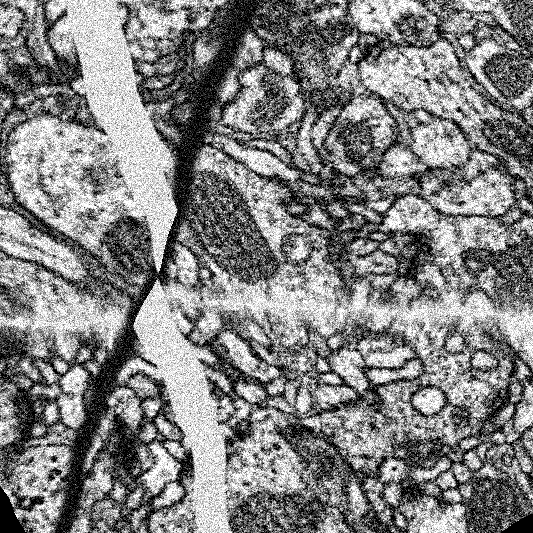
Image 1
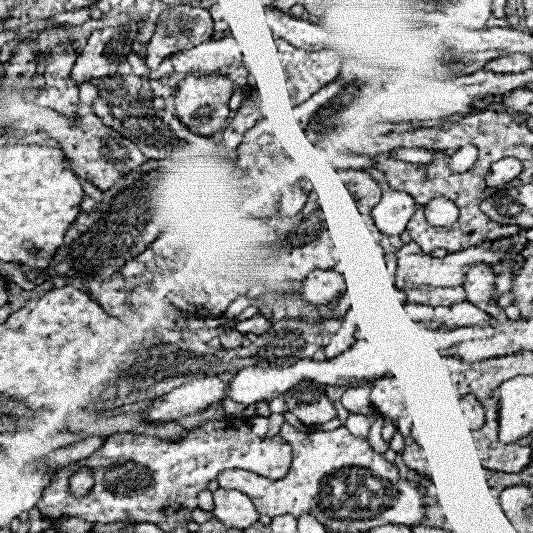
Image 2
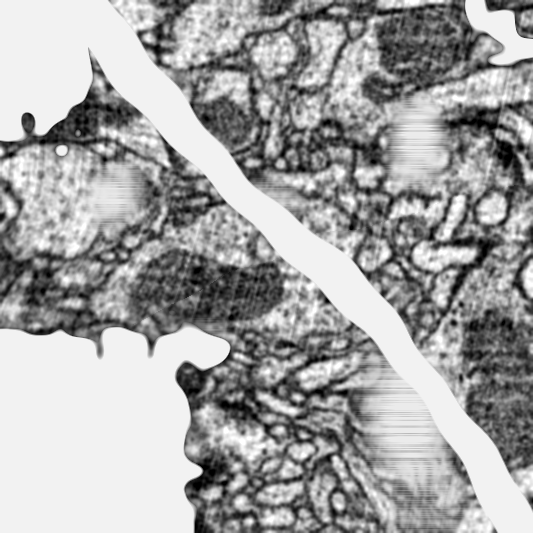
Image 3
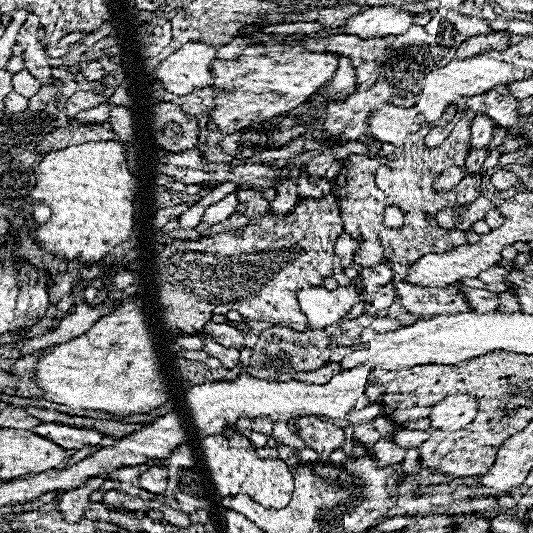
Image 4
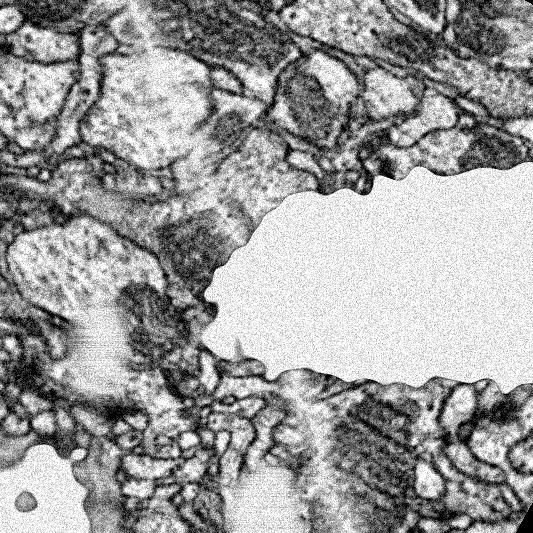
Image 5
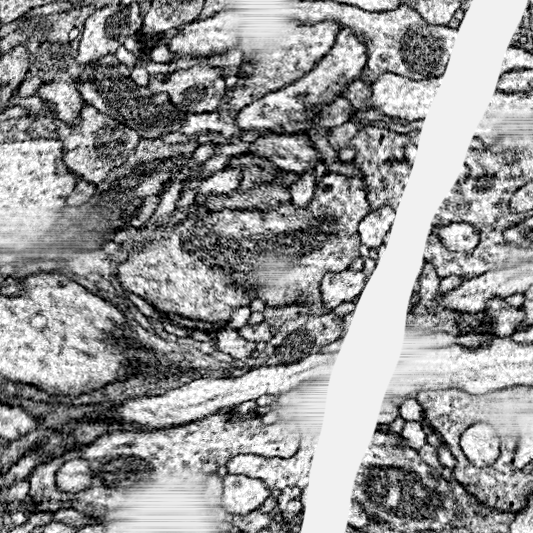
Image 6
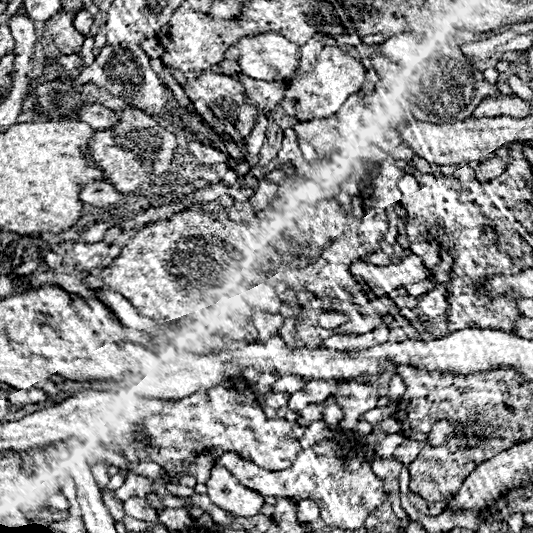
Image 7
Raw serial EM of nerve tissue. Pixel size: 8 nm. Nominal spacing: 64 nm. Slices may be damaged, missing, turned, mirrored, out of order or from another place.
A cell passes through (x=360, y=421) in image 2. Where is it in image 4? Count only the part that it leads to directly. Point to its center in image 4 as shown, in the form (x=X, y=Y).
(x=363, y=432)

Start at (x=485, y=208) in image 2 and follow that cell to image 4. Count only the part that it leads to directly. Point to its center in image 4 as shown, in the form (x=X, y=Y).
(x=460, y=219)

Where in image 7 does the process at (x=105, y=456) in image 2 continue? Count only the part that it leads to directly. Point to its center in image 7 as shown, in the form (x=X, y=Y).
(x=170, y=435)

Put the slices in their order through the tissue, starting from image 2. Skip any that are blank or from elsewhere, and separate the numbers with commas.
2, 6, 4, 7, 1, 3, 5

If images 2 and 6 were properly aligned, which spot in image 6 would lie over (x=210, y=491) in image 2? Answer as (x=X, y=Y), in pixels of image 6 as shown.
(x=216, y=479)

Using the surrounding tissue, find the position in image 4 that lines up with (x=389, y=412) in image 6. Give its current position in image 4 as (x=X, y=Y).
(x=327, y=437)

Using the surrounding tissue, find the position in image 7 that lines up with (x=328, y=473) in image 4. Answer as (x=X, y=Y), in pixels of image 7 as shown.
(x=347, y=438)

